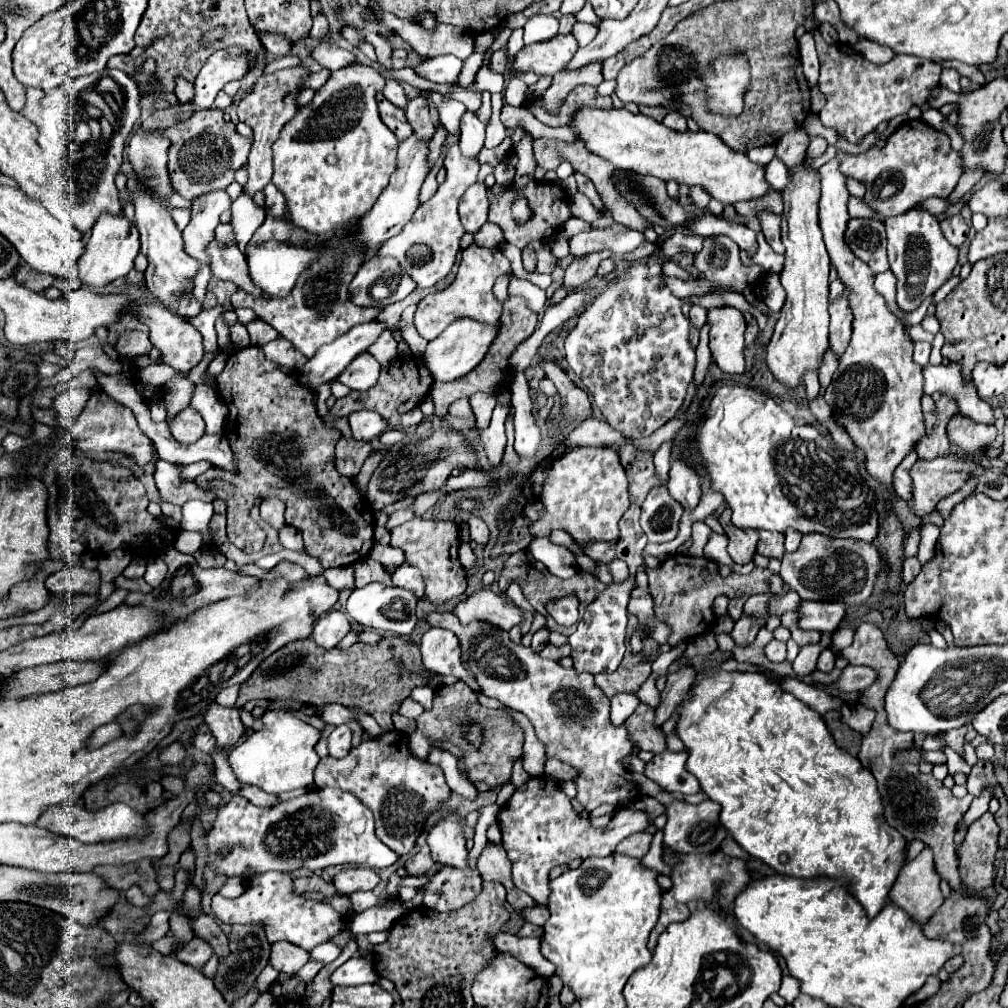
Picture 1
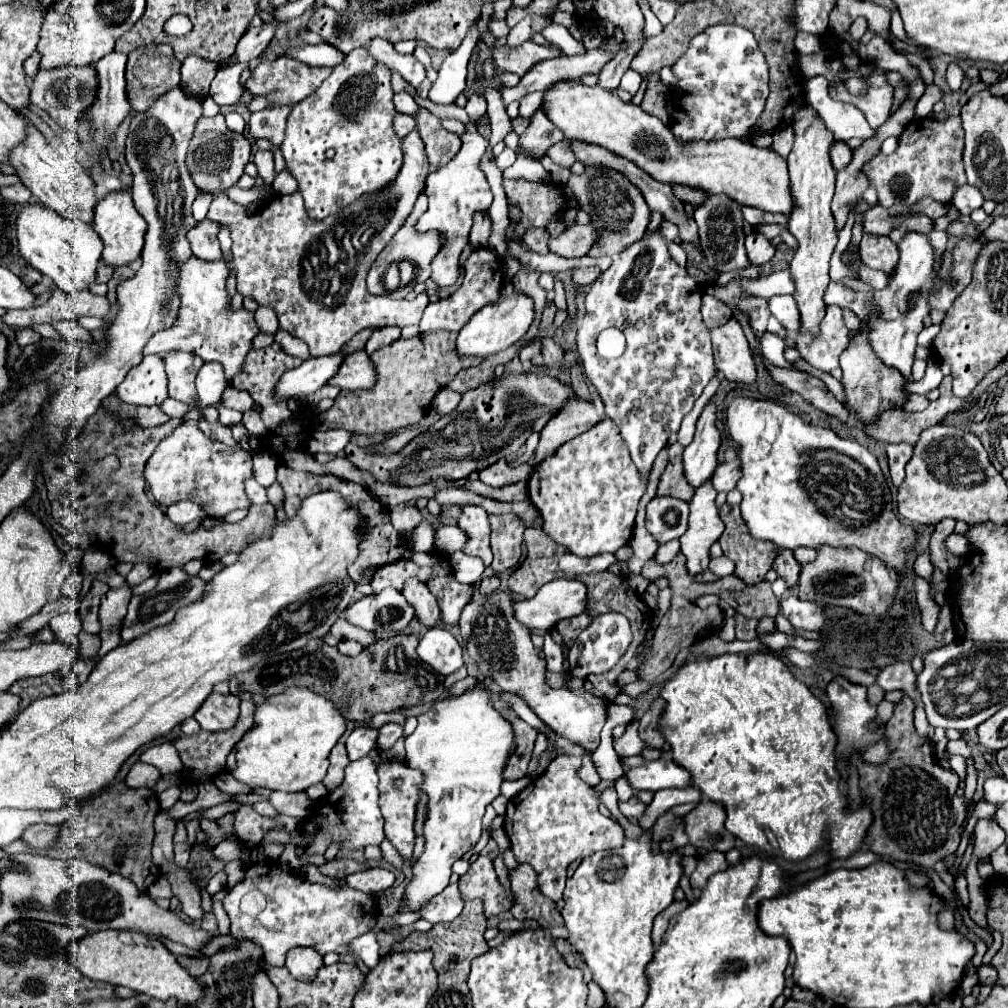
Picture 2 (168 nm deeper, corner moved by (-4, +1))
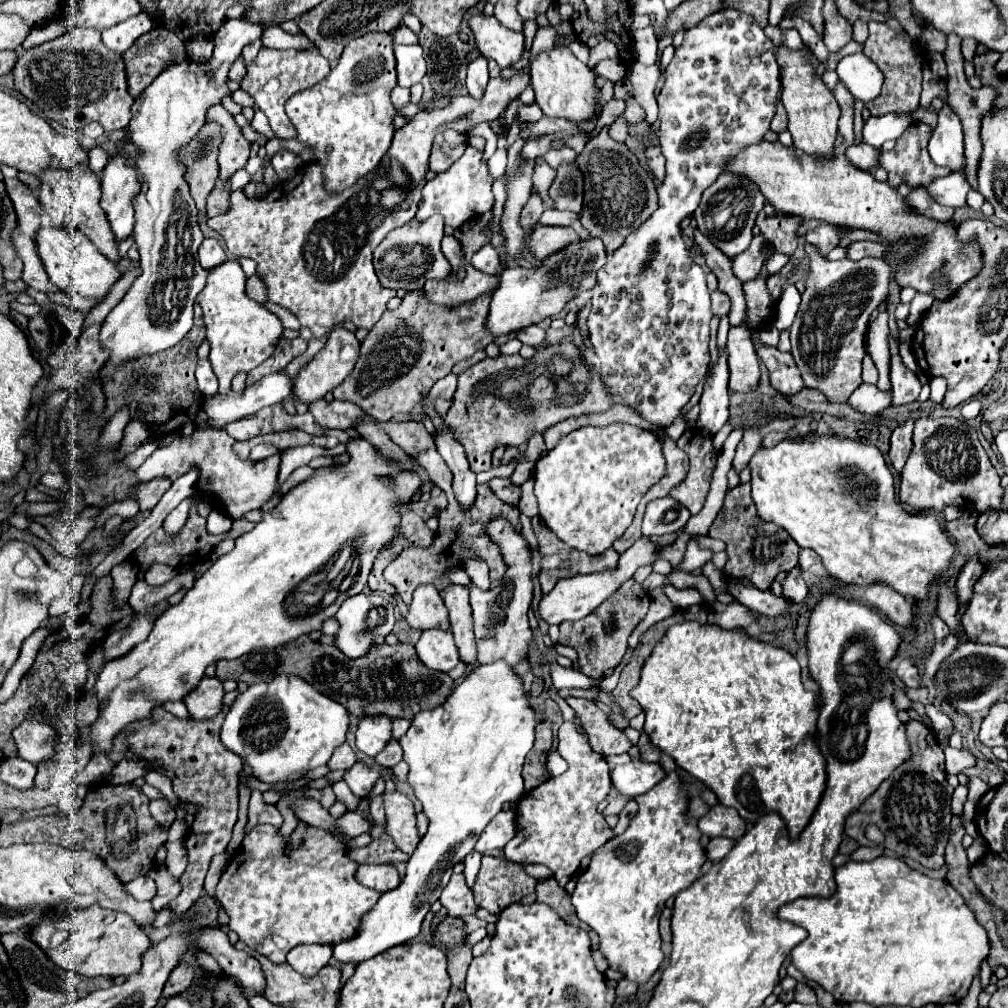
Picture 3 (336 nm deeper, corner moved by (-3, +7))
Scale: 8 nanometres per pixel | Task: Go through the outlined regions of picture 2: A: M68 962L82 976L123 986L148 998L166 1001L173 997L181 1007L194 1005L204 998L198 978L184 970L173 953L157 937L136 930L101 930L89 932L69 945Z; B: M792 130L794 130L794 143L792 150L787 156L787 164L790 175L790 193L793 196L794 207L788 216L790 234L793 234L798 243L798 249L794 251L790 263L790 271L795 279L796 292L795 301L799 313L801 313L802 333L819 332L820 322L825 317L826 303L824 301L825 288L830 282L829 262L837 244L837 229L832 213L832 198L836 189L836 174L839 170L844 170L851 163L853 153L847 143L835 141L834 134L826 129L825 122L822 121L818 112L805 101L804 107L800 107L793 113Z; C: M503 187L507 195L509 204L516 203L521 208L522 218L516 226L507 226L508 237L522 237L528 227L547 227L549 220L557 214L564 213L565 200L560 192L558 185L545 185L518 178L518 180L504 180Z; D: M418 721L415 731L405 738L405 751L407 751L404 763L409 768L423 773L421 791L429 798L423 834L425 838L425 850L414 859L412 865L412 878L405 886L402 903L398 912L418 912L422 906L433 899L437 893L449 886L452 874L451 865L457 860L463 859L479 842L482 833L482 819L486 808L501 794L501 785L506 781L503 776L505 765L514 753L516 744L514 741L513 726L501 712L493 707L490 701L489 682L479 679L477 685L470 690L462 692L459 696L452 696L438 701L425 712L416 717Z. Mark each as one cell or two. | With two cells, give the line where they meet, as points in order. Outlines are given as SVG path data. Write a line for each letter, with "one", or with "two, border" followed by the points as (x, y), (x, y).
A: one
B: two, border (836, 141), (830, 147), (829, 157), (830, 162), (838, 170)
C: one
D: one

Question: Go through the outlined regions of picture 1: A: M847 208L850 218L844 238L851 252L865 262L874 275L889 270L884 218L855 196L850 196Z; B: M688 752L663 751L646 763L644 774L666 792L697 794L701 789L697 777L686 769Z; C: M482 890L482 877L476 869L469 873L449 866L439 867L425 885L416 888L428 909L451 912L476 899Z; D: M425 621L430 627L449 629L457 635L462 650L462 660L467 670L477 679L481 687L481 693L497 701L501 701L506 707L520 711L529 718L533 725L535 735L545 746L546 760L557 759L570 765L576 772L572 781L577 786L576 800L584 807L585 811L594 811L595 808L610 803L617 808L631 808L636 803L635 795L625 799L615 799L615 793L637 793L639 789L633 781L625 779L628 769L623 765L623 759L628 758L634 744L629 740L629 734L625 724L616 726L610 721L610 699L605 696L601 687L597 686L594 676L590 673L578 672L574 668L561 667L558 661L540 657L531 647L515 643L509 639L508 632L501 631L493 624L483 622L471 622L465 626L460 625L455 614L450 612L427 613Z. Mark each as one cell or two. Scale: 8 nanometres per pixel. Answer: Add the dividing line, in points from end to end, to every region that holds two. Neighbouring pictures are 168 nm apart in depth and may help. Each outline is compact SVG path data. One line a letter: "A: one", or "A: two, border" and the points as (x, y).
A: two, border (878, 214), (874, 217), (850, 218)
B: one
C: one
D: one

